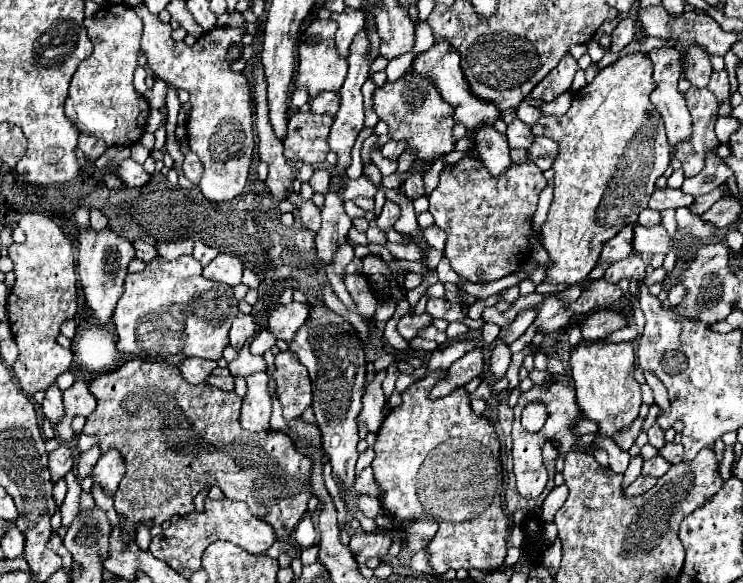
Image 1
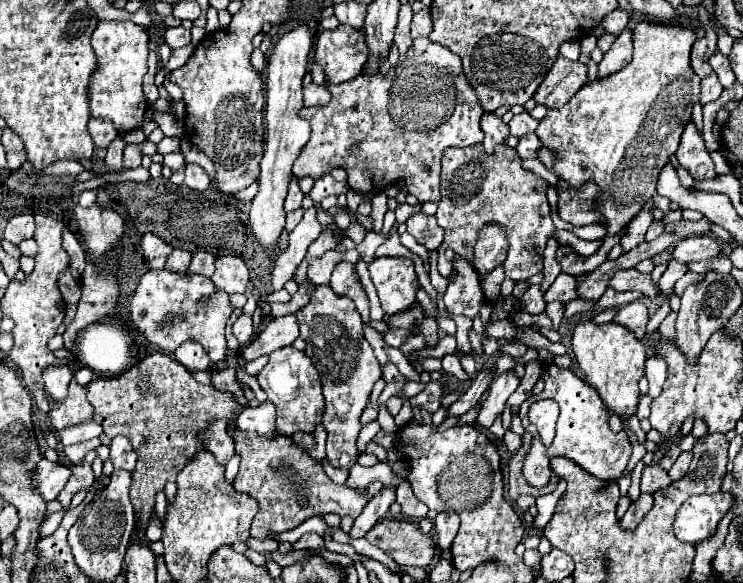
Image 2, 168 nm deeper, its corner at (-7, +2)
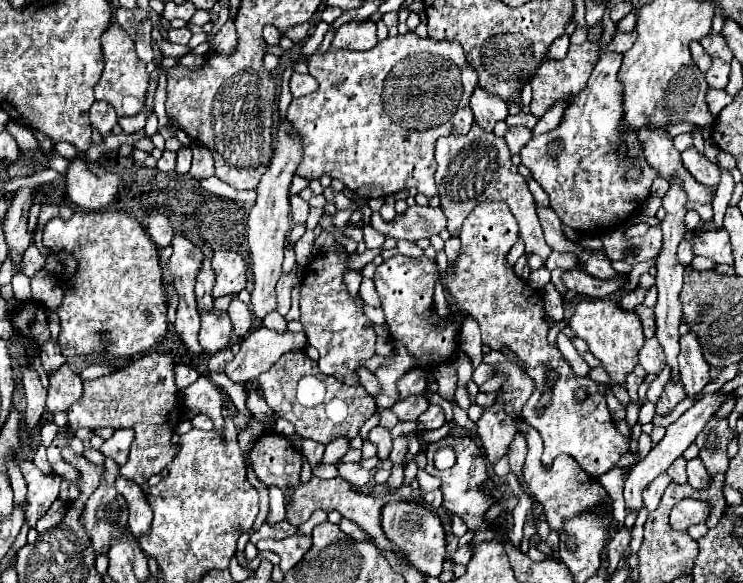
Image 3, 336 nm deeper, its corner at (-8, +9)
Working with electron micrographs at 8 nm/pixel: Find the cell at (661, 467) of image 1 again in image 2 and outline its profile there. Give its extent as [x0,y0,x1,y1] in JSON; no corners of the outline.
[640,466,670,494]

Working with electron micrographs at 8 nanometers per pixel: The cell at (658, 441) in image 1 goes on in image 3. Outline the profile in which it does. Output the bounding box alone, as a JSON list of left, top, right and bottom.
[667,455,687,483]

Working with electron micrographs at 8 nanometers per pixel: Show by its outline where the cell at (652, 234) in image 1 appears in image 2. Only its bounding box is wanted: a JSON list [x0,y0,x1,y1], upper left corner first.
[672,236,722,264]

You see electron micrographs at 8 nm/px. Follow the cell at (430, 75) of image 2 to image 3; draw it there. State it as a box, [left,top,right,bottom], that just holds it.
[287,31,479,199]

